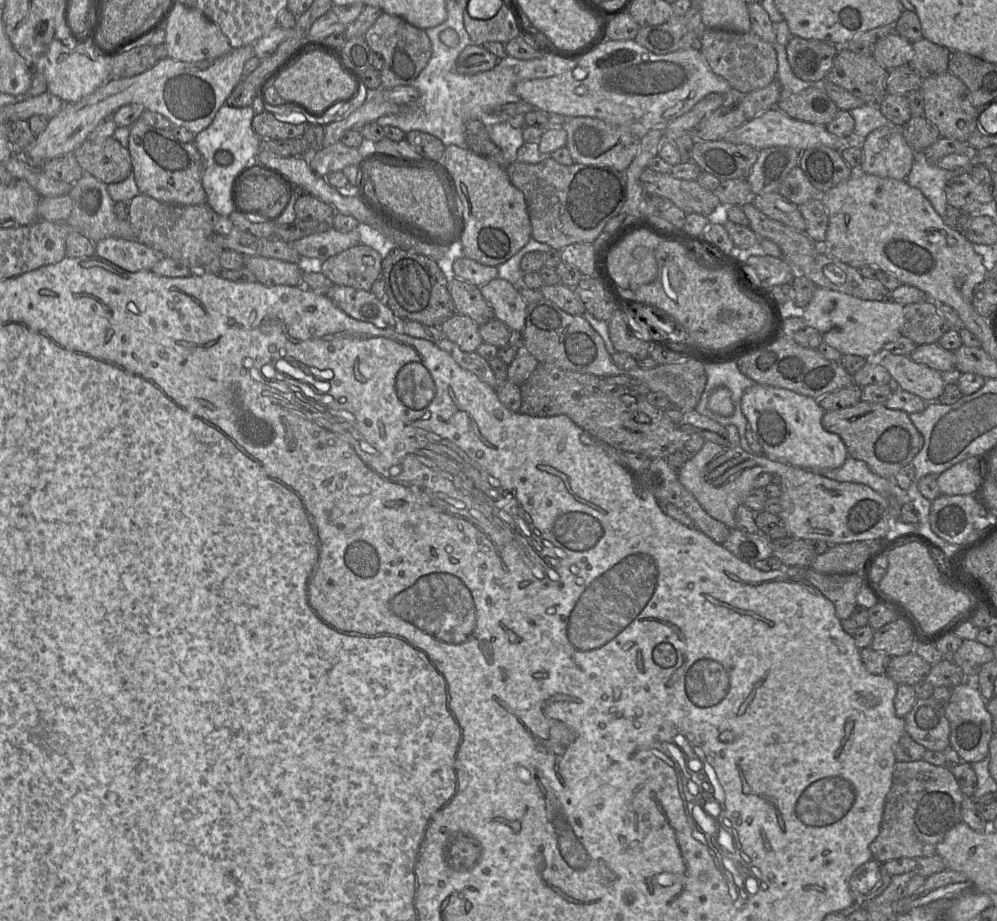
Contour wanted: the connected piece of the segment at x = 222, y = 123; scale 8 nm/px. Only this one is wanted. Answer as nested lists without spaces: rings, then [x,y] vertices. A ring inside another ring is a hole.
[[[224,104],[216,113],[212,123],[196,134],[193,141],[203,159],[202,186],[206,193],[206,204],[216,215],[228,217],[236,211],[233,199],[234,183],[243,171],[256,161],[262,138],[252,127],[255,115],[251,106],[232,107]]]

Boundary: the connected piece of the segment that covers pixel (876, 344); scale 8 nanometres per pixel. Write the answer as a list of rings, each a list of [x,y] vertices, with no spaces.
[[[817,287],[811,302],[801,313],[804,321],[816,329],[822,342],[837,349],[842,355],[859,355],[878,359],[886,343],[902,335],[904,305],[893,301],[873,301]]]

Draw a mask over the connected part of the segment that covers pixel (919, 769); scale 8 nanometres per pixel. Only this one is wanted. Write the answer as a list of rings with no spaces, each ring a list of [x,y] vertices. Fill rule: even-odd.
[[[926,761],[896,762],[892,785],[886,796],[880,833],[870,844],[873,858],[885,863],[899,858],[919,859],[936,854],[937,845],[957,824],[963,822],[962,803],[965,796],[952,772],[944,766]]]

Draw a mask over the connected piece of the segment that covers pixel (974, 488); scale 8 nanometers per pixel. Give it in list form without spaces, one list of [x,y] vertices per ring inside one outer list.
[[[969,457],[937,477],[941,494],[977,495],[981,488],[979,457]]]

